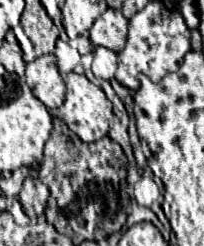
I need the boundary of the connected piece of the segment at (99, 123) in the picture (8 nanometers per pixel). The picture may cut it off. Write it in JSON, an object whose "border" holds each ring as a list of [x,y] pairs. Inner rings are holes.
{"border":[[[66,75],[66,101],[58,109],[58,117],[84,143],[102,139],[110,129],[112,103],[104,91],[90,83],[84,75]]]}

